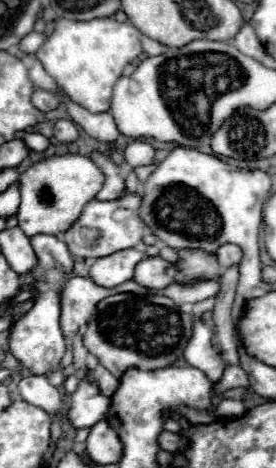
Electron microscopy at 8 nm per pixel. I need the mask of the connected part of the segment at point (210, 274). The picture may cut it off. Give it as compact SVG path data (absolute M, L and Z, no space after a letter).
M199 250L181 252L181 262L177 264L177 270L183 274L185 282L193 282L197 278L201 278L201 280L217 278L223 272L221 266L217 264L215 256L207 256Z

